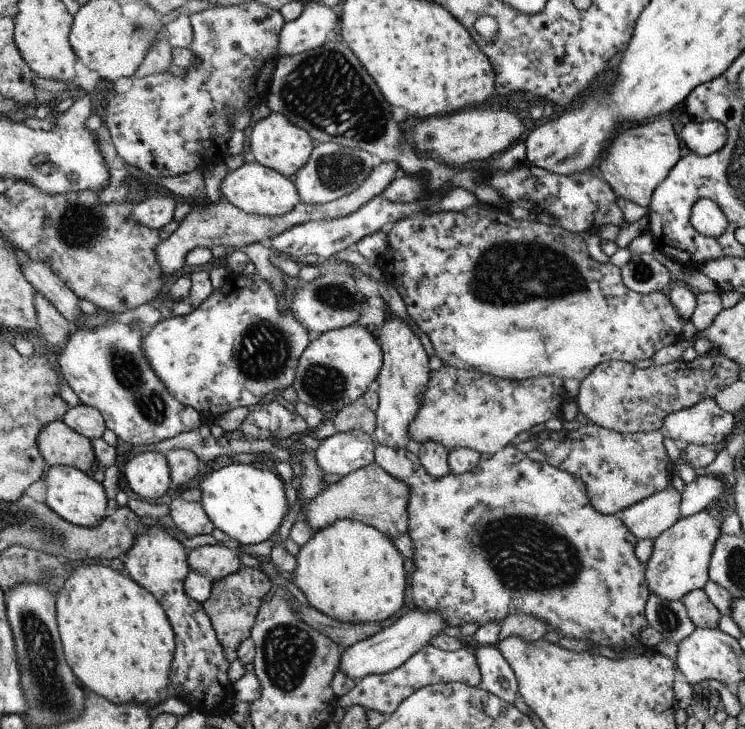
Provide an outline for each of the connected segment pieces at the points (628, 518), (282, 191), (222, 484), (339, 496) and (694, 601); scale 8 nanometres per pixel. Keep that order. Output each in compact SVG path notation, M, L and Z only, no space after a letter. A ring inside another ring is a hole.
M674 486L654 492L652 496L625 508L619 515L637 540L658 538L680 520L682 492Z
M256 161L245 162L237 170L228 170L226 177L222 179L219 192L222 192L224 198L244 212L262 216L284 216L303 202L298 196L293 178L282 176L280 172Z
M233 462L206 473L199 485L202 492L200 504L212 524L242 545L271 540L289 513L283 479L261 465L255 467Z
M376 461L368 466L358 468L347 475L326 485L326 488L304 506L304 518L306 524L312 528L312 532L328 528L337 519L350 518L350 520L360 520L366 526L374 526L382 534L386 534L391 540L402 536L408 528L408 512L406 505L410 498L408 486L400 480L390 476Z
M704 589L690 591L681 600L690 620L698 628L718 628L721 614Z

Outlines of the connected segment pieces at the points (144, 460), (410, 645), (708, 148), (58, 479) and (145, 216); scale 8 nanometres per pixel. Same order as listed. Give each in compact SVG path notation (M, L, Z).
M136 451L126 462L124 476L126 484L134 494L144 500L156 500L170 488L168 462L164 454L157 451Z
M415 607L405 609L396 617L396 622L390 627L341 651L339 670L342 670L348 678L354 678L355 681L372 674L390 672L404 664L416 652L420 652L424 646L430 645L430 640L434 636L442 634L446 627L448 624L444 622L444 618L438 612Z
M691 120L683 126L680 136L693 153L705 157L724 148L728 130L724 124L715 120L701 123Z
M62 465L50 466L44 482L47 505L64 520L86 528L94 528L103 522L109 499L106 498L106 492L101 482L94 480L76 467Z
M164 190L150 193L140 204L132 206L132 218L148 228L159 230L173 220L177 203L178 199Z

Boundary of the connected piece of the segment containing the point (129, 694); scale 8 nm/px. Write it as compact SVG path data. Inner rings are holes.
M92 564L72 571L70 578L60 581L58 608L60 638L64 642L64 654L85 689L95 692L116 704L146 704L154 708L172 698L171 668L175 657L175 632L159 599L135 579L114 572L112 568Z

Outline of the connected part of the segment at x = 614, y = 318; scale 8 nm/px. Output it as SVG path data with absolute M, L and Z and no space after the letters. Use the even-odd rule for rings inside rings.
M474 204L462 211L442 211L428 214L417 212L403 218L386 228L388 250L379 258L379 266L384 280L392 284L402 297L410 318L432 342L436 356L443 364L464 370L480 370L501 379L524 380L538 376L556 376L562 380L574 378L584 380L596 366L608 361L624 361L636 364L638 360L652 358L661 348L676 344L682 339L682 326L686 318L680 318L670 298L662 293L650 292L640 294L628 288L621 279L621 269L608 261L606 264L596 262L581 234L568 232L558 225L549 225L540 220L534 222L515 220L510 212L491 206L479 207Z

